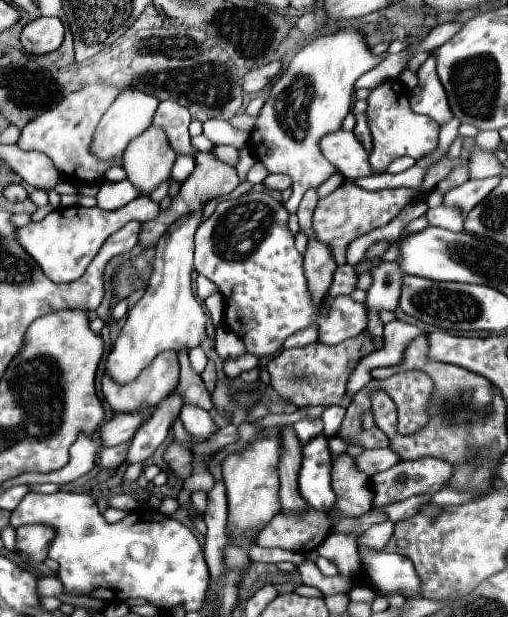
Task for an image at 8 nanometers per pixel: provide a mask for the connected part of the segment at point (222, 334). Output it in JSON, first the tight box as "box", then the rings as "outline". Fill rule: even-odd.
{"box":[216,326,246,360],"outline":[[[218,326],[216,328],[216,352],[222,360],[230,360],[230,358],[238,358],[246,354],[246,346],[226,326]]]}

